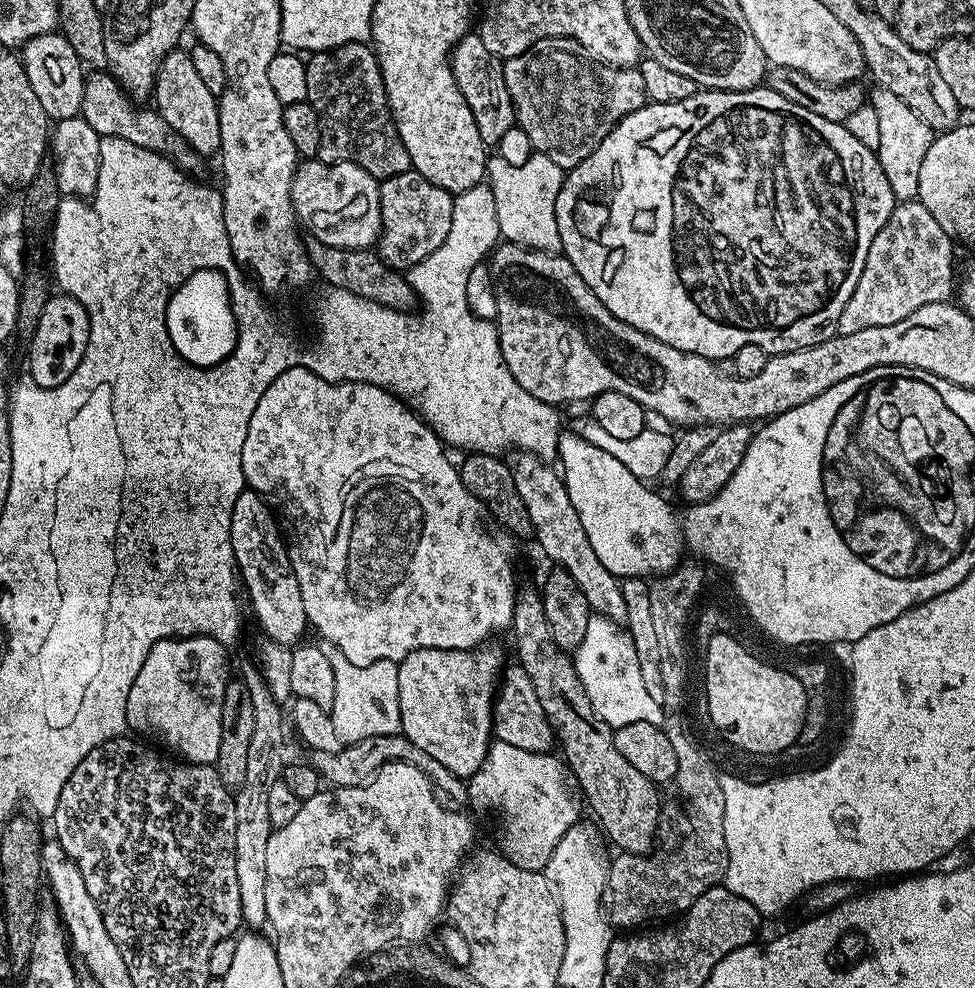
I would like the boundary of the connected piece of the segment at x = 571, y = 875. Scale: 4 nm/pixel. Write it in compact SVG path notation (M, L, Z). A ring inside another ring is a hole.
M577 822L562 836L542 871L556 889L563 920L563 933L566 934L565 948L574 952L580 952L580 950L606 952L614 935L613 927L603 913L607 867L598 846L599 829L591 823L590 825L584 823Z

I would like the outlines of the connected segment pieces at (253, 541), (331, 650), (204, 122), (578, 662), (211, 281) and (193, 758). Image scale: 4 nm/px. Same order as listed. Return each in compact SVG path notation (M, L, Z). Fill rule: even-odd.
M245 490L238 494L234 514L230 514L230 542L243 591L244 588L248 591L252 612L267 639L274 644L299 645L305 639L304 631L310 628L306 606L302 606L302 590L298 590L298 578L288 557L282 529L268 503L257 492Z
M328 640L319 641L322 654L330 658L330 666L334 670L336 689L334 690L334 706L332 721L334 730L338 730L338 738L345 744L362 742L362 738L378 738L380 736L398 736L400 730L400 711L398 710L398 663L395 660L379 660L370 666L354 666L338 646Z
M177 48L163 59L156 72L156 85L153 88L155 107L166 122L196 154L202 158L219 151L221 144L221 120L219 101L201 81L191 61L189 51Z
M591 615L582 645L576 648L573 660L596 716L614 730L629 725L630 722L640 721L663 727L665 707L647 693L636 647L632 637L621 625L604 616Z
M230 253L224 266L198 266L192 268L188 276L182 278L184 288L178 290L178 294L166 296L164 302L164 322L168 330L168 340L172 346L172 354L180 356L190 366L196 366L200 372L216 370L216 364L224 362L222 358L226 352L230 352L232 344L238 344L238 320L240 314L236 312L236 284L234 278L246 278L241 265L237 264L234 254ZM192 326L192 338L194 338L194 352L186 354L184 338L190 340L190 336L184 336Z
M186 636L160 640L150 650L134 686L130 686L130 698L126 698L126 722L133 733L161 736L181 761L189 764L215 765L218 758L218 742L222 738L222 698L228 685L228 656L225 645L209 636Z

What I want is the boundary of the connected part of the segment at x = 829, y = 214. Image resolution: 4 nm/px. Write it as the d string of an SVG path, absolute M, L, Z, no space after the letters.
M767 86L751 88L745 92L698 90L693 96L682 102L645 103L643 108L634 110L629 116L618 121L602 138L601 144L594 152L582 162L578 162L578 166L567 169L562 190L558 190L558 219L560 222L558 234L562 255L576 266L578 274L586 282L586 286L590 286L590 290L594 290L597 298L603 304L608 305L610 314L614 314L614 318L634 326L634 330L642 330L647 336L658 338L658 342L666 342L666 346L674 346L683 352L705 356L706 359L713 362L721 362L720 360L727 361L738 350L742 350L742 346L762 346L762 350L777 356L783 352L818 346L829 340L836 332L838 314L842 314L842 306L846 306L846 302L850 302L850 294L854 294L854 286L858 286L862 266L866 266L866 254L870 254L870 242L874 242L874 234L878 234L878 230L882 230L882 226L886 226L886 218L890 218L897 203L894 190L890 190L890 182L886 182L886 174L882 174L882 166L878 162L875 151L862 146L862 142L858 142L858 138L854 138L854 134L850 134L850 130L843 124L826 122L826 118L818 118L818 114L810 114L810 110L806 110L802 106L794 106L794 102L786 102L786 98L782 98L782 94L774 94L774 90L770 90Z

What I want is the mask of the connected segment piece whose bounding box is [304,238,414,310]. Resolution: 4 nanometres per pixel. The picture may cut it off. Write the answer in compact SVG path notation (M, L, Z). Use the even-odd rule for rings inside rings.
M308 238L304 240L304 249L308 252L315 275L325 280L325 285L348 290L366 298L370 302L384 304L388 308L411 309L414 293L408 287L408 281L397 269L388 267L375 251L362 248L338 248L326 246L322 242Z

